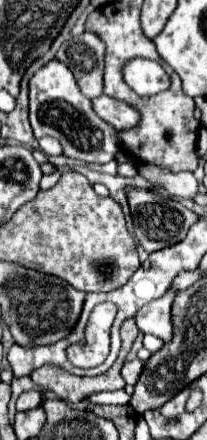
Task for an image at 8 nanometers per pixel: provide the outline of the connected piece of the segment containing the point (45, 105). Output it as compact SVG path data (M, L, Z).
M50 60L30 78L30 124L38 140L44 136L60 140L64 156L68 158L106 164L114 160L120 150L114 138L116 130L94 114L92 102L80 94L70 68L58 60Z

